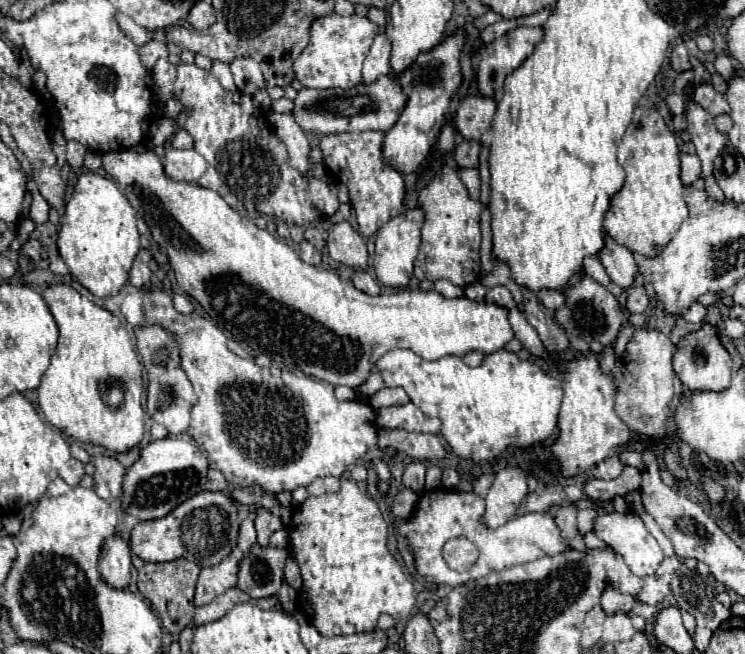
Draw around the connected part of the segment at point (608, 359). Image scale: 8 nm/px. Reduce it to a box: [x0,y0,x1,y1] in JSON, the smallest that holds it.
[598,347,616,373]

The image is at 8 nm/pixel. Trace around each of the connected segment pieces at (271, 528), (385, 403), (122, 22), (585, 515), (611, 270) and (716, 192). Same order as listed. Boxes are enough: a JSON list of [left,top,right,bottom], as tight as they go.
[[254,507,284,547],[370,387,408,409],[116,13,152,45],[578,509,598,535],[598,235,638,289],[704,177,726,203]]

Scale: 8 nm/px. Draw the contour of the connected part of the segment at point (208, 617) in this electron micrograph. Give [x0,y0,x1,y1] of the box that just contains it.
[194,587,252,625]

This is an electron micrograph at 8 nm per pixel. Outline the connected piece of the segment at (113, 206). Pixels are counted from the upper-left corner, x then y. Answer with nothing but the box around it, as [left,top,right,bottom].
[58,171,140,297]

